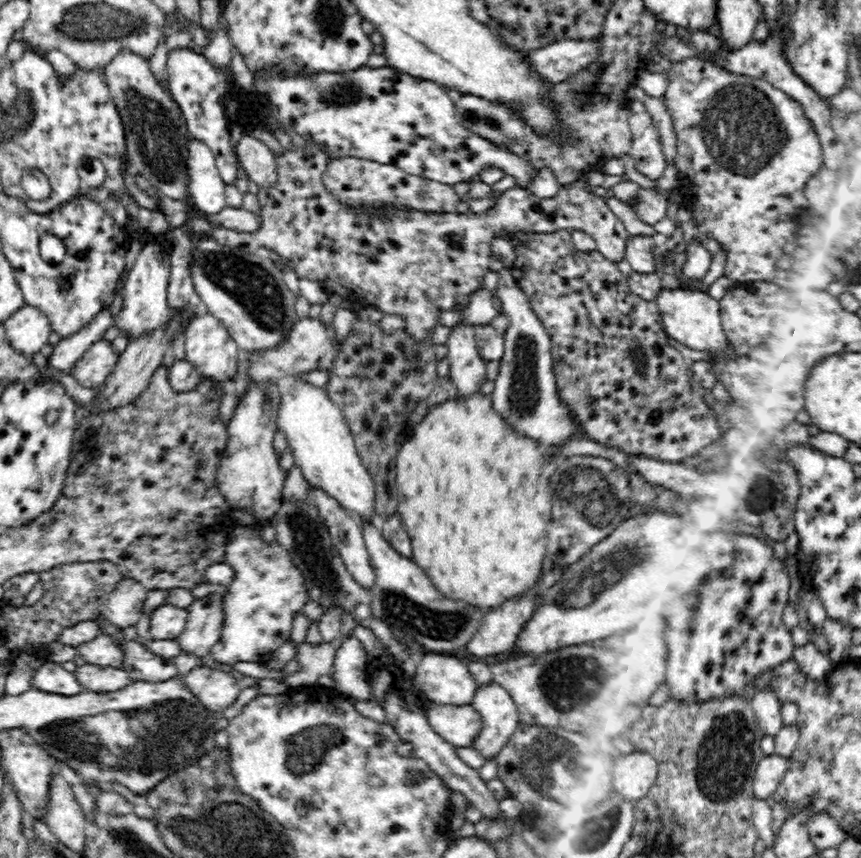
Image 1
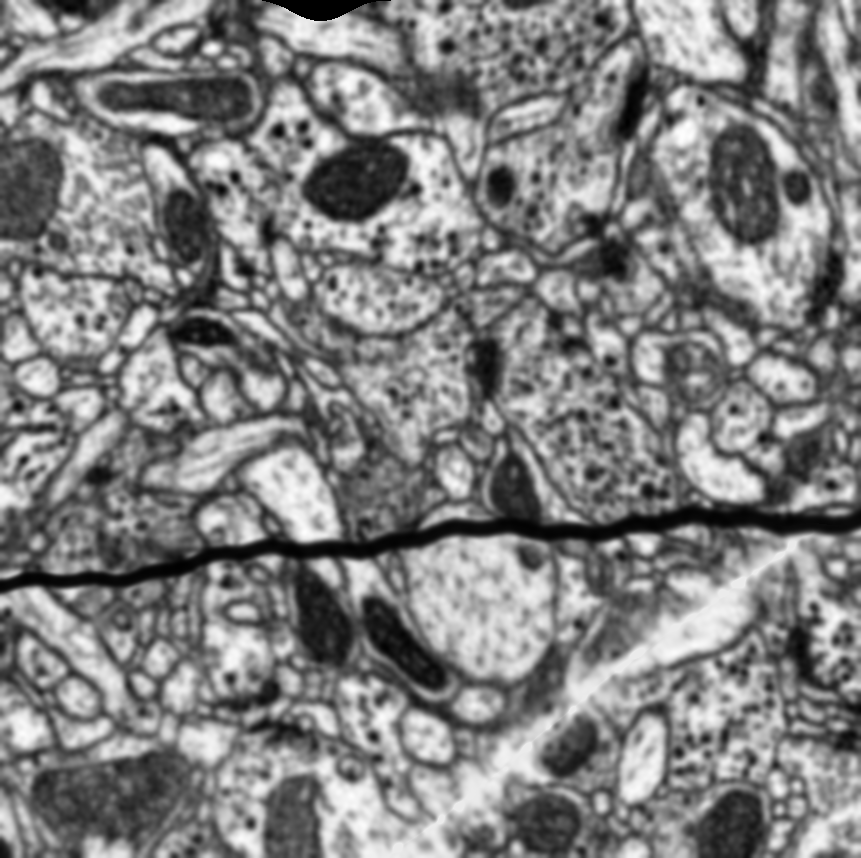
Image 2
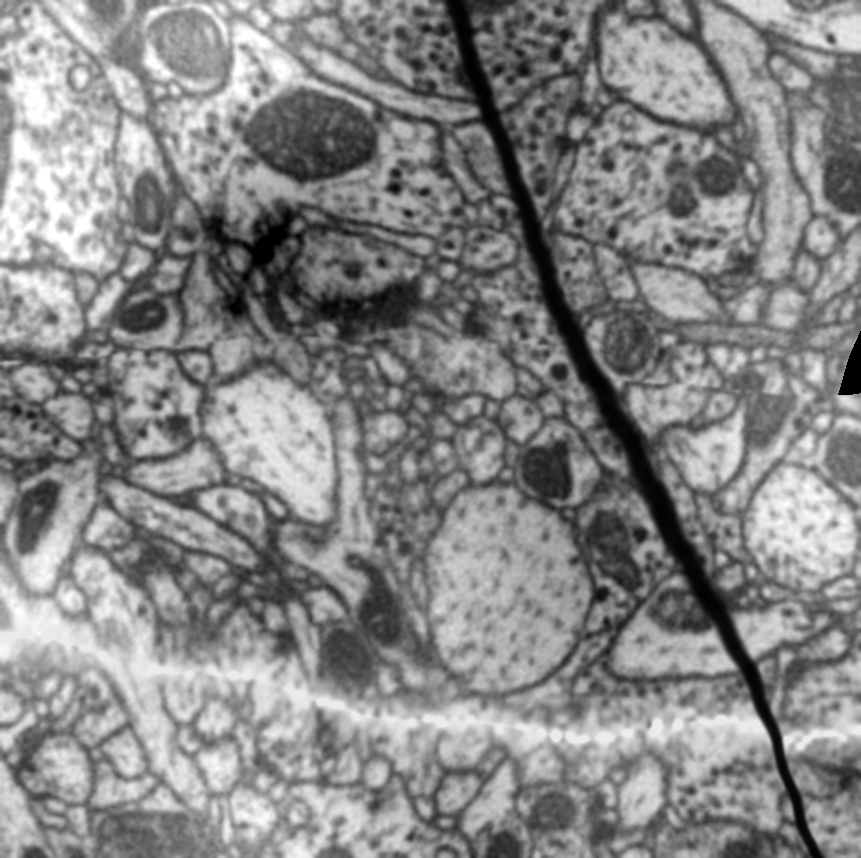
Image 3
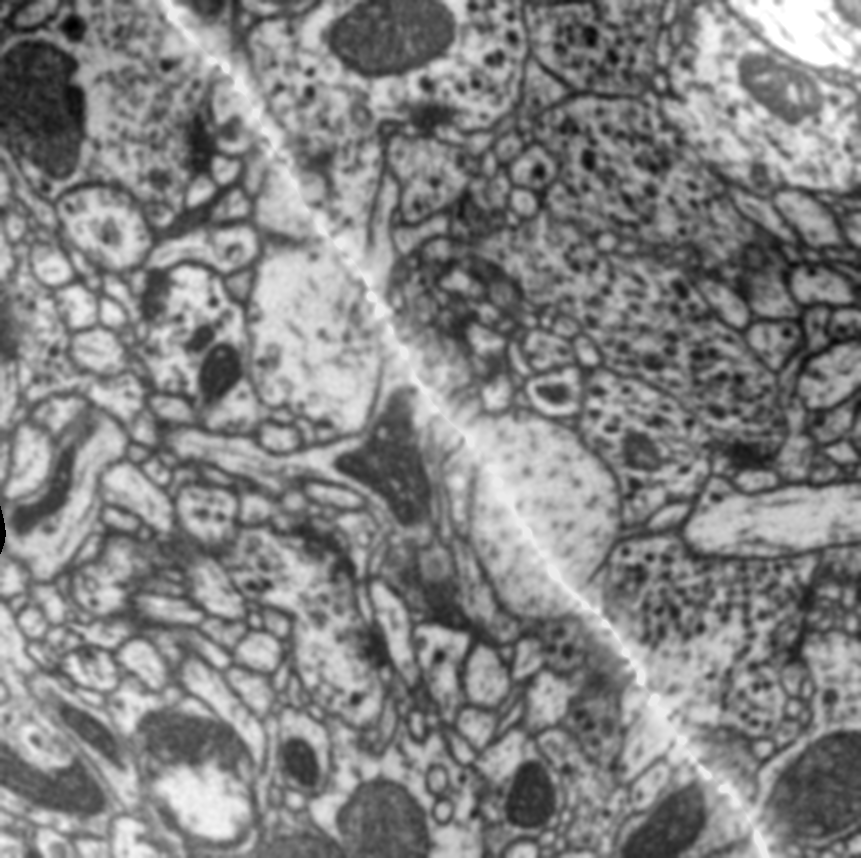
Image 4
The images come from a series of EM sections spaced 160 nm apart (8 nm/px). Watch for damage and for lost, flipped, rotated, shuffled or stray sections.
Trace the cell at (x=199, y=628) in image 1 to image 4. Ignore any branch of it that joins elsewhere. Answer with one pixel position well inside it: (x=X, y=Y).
(x=255, y=690)

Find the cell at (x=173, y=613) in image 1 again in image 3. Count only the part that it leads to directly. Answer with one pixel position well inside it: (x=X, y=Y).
(x=218, y=720)

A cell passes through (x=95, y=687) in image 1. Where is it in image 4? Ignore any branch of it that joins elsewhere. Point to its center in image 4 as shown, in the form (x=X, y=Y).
(x=126, y=707)

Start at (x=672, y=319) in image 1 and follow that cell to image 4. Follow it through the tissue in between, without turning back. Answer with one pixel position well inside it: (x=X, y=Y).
(x=831, y=378)

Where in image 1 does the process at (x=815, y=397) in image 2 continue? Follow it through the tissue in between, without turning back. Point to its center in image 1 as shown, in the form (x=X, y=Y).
(x=746, y=150)

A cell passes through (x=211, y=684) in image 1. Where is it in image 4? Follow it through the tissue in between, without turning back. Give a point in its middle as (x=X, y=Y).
(x=305, y=754)

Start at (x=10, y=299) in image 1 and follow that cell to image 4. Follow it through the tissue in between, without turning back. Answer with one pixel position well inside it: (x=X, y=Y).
(x=51, y=264)

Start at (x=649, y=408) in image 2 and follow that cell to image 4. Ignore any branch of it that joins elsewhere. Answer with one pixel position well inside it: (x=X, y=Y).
(x=772, y=339)

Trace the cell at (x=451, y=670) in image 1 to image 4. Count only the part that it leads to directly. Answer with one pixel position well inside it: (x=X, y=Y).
(x=486, y=682)

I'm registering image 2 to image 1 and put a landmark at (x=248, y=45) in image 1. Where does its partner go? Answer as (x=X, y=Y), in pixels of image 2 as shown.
(x=279, y=127)

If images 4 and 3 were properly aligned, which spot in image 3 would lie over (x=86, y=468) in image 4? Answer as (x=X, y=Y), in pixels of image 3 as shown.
(x=46, y=539)

